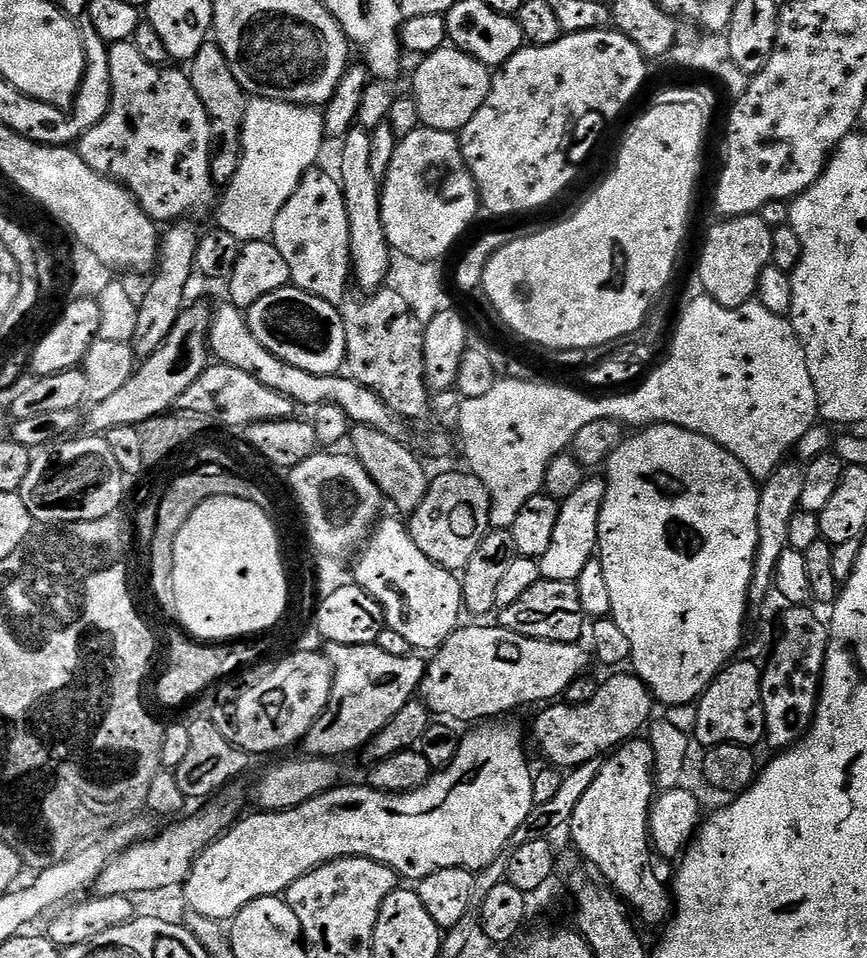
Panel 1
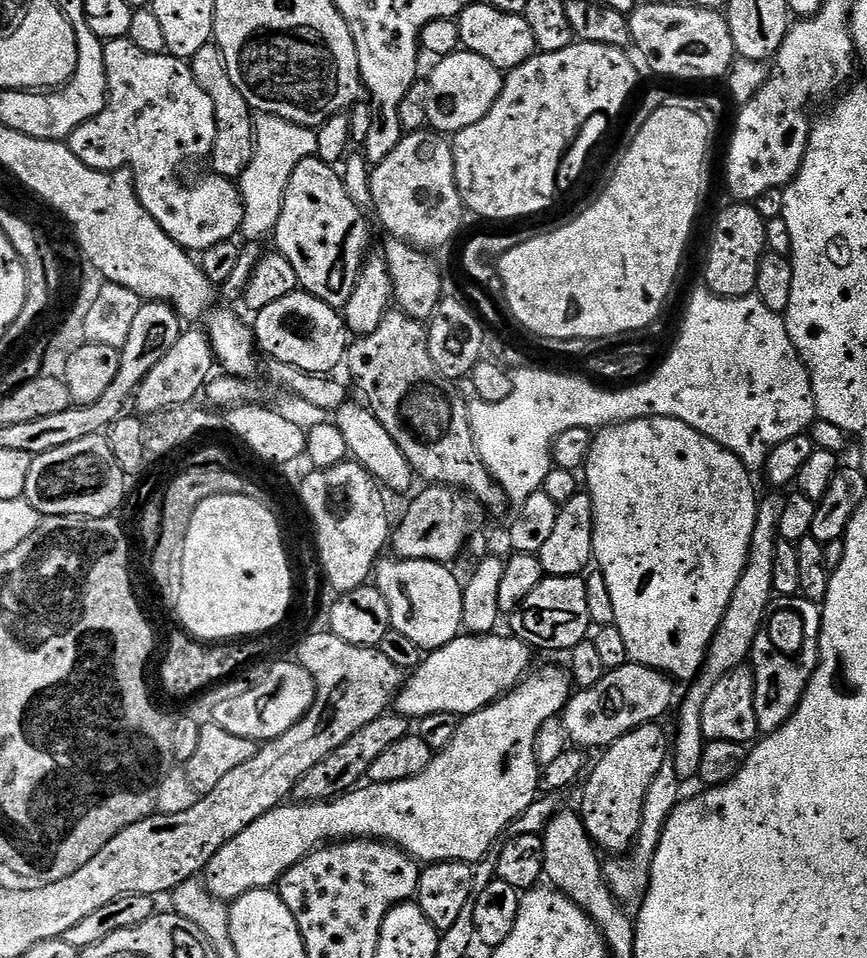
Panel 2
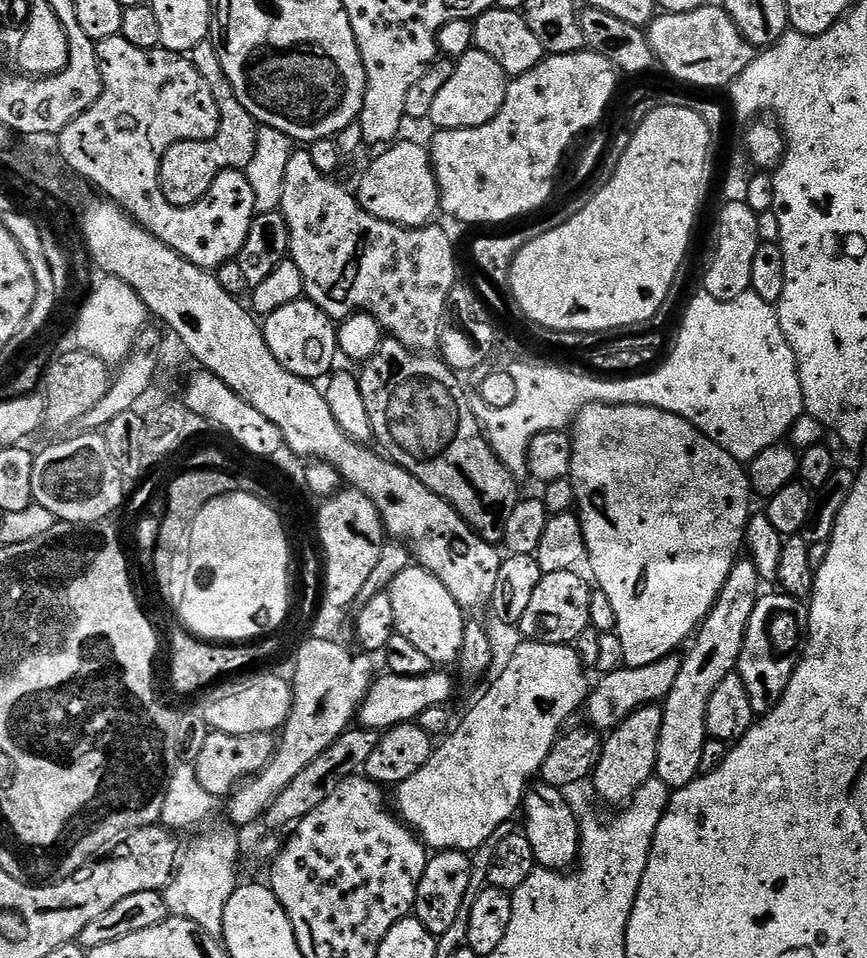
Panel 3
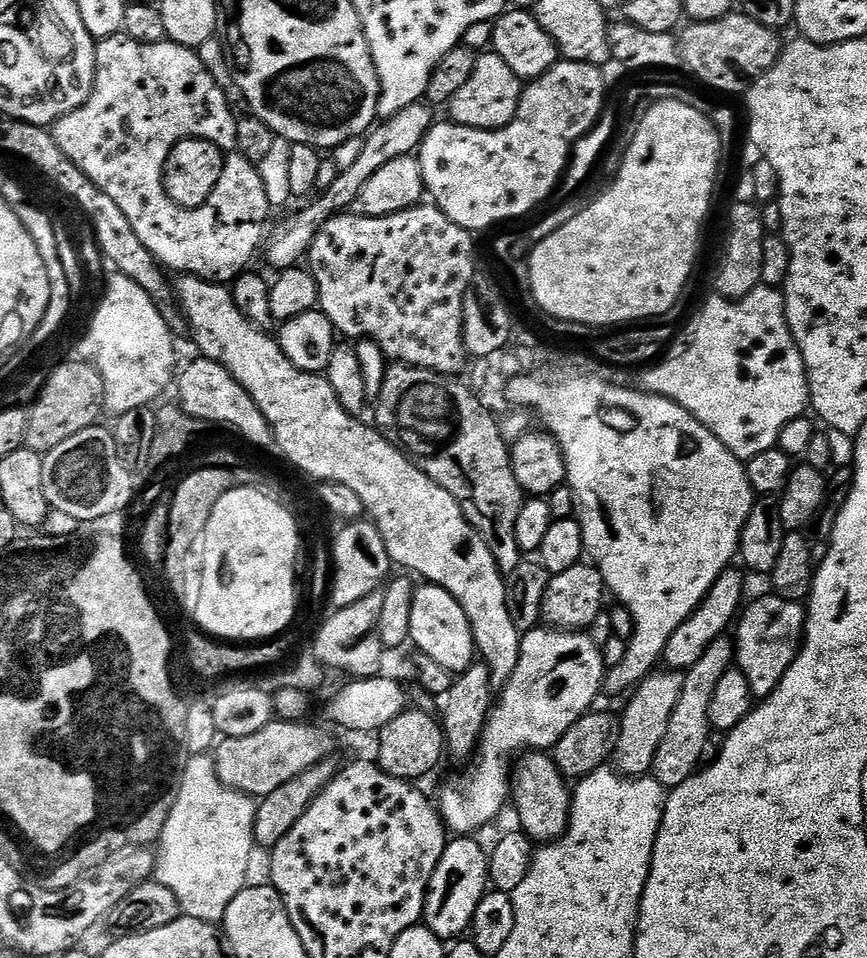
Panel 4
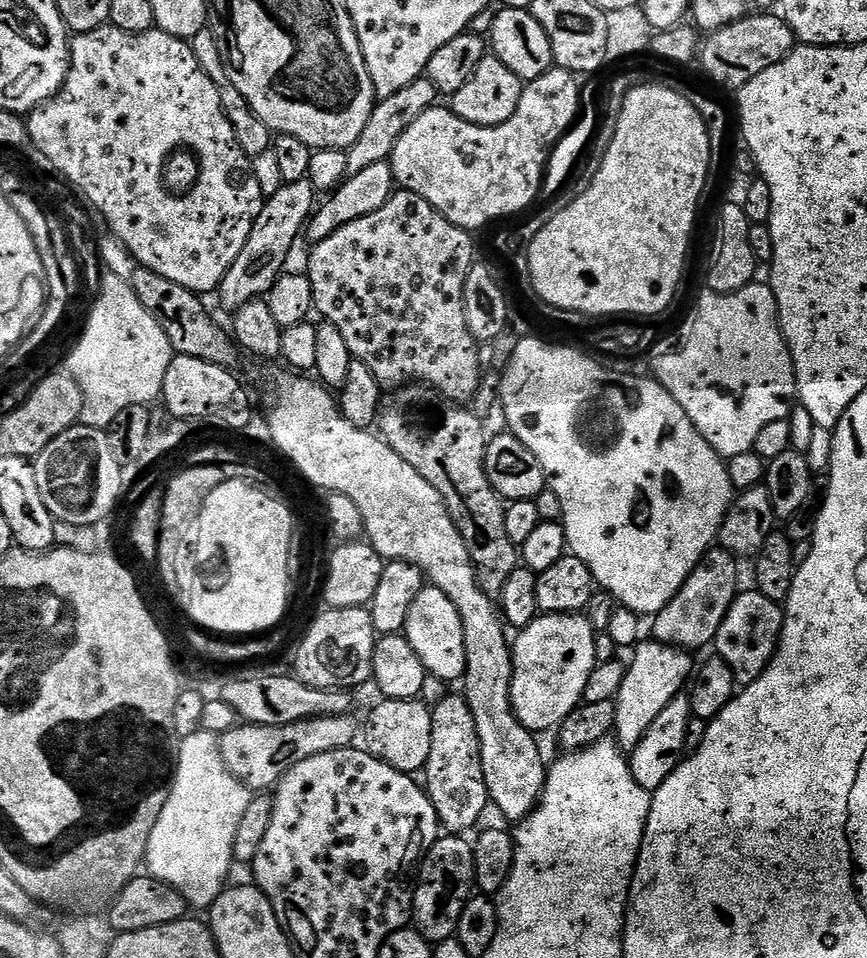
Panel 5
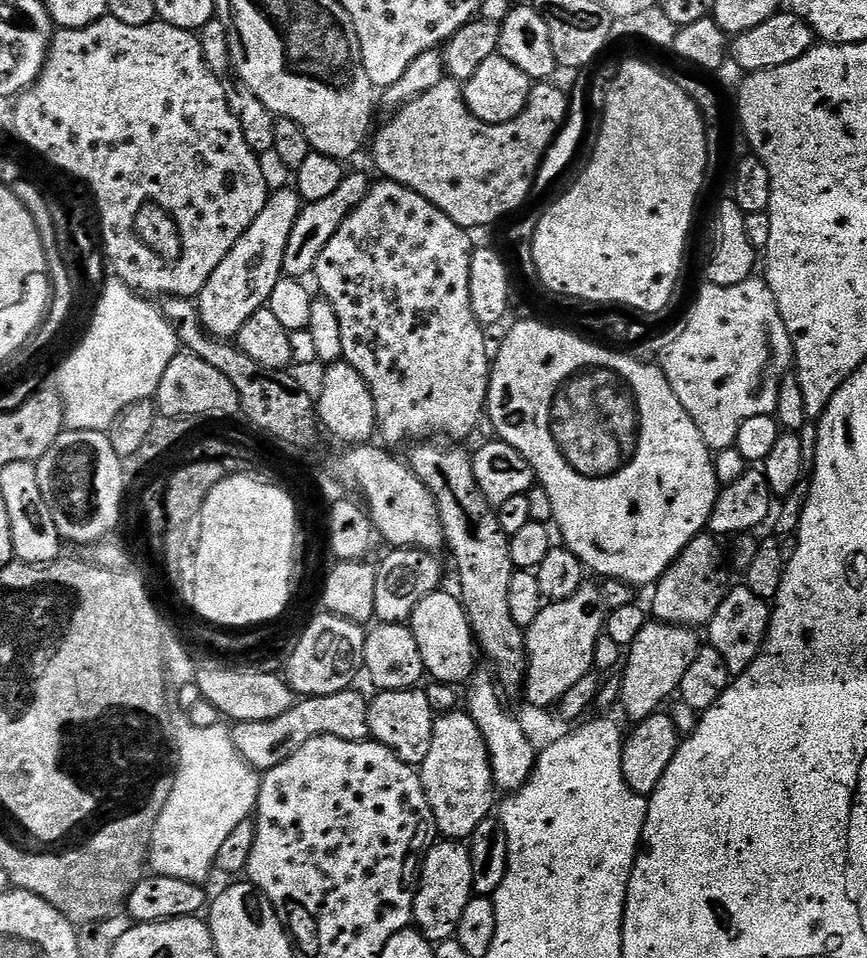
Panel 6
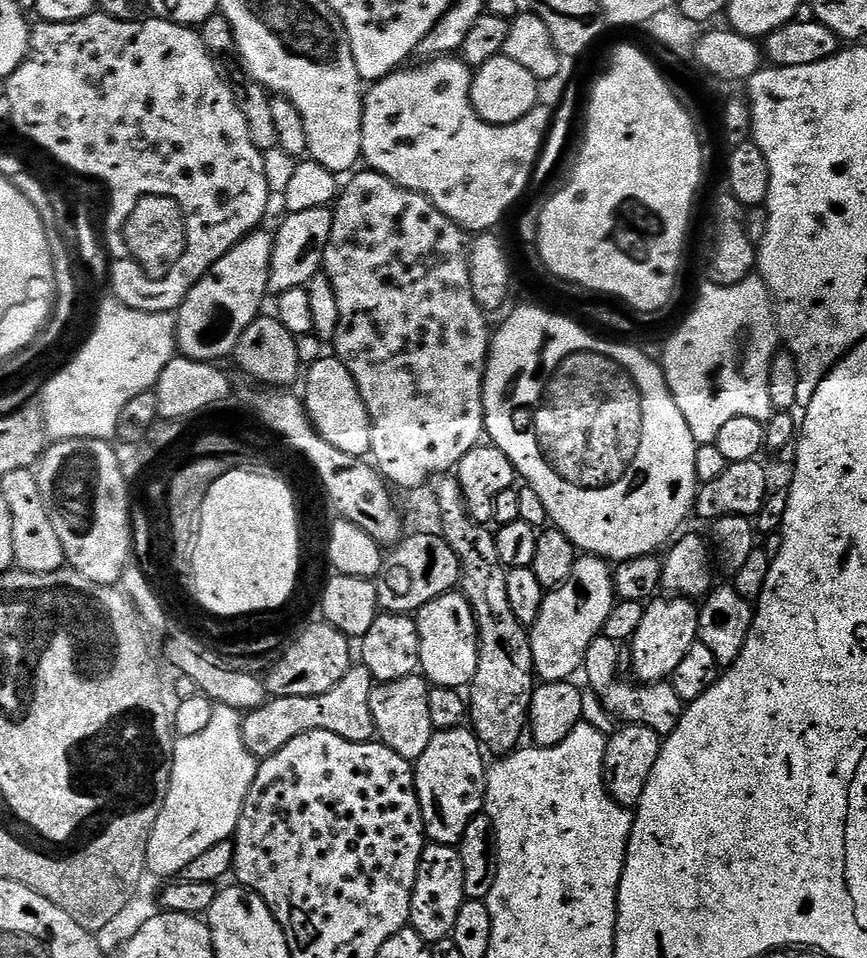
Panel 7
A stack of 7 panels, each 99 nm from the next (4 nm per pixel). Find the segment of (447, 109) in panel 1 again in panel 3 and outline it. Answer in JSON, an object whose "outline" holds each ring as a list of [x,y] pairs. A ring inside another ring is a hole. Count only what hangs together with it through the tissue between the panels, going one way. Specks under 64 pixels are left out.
{"outline":[[[475,50],[467,52],[465,56],[455,61],[456,69],[450,74],[450,82],[438,90],[434,98],[434,106],[430,106],[428,120],[433,129],[446,128],[477,128],[488,124],[502,110],[504,100],[508,96],[508,82],[510,77],[490,58],[490,54],[482,54]]]}

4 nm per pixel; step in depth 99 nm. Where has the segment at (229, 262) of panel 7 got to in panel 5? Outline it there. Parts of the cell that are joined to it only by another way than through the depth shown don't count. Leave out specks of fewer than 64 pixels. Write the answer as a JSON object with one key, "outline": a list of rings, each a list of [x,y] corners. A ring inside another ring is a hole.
{"outline":[[[305,176],[300,181],[285,183],[278,193],[265,199],[262,212],[255,220],[246,246],[242,248],[238,258],[234,258],[234,266],[230,266],[218,289],[218,297],[220,296],[221,302],[229,310],[238,309],[248,301],[265,297],[277,278],[283,275],[286,266],[284,264],[299,234],[301,236],[315,211],[317,194],[311,179]]]}

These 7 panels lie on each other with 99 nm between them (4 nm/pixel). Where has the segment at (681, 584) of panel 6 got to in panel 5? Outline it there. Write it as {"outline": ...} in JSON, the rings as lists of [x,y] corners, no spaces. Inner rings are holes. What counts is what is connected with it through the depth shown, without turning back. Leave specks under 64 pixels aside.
{"outline":[[[719,546],[708,549],[708,553],[698,562],[696,569],[686,578],[686,582],[674,598],[655,616],[651,617],[651,635],[659,644],[669,644],[675,648],[693,650],[704,648],[715,641],[718,630],[736,600],[737,557]]]}

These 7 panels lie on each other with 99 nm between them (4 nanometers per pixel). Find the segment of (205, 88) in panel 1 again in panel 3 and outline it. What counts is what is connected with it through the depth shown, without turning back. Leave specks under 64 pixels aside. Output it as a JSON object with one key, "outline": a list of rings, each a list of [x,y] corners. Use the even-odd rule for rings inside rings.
{"outline":[[[206,39],[190,53],[190,59],[198,74],[202,74],[206,86],[210,86],[210,94],[214,94],[220,125],[208,140],[183,140],[181,144],[166,150],[160,167],[160,189],[162,194],[166,194],[166,202],[179,208],[197,204],[210,190],[210,186],[214,186],[214,178],[218,178],[218,174],[247,169],[250,158],[254,158],[258,127],[246,106],[238,102],[234,86],[230,86],[230,78],[226,78],[222,70],[219,47],[211,39]]]}

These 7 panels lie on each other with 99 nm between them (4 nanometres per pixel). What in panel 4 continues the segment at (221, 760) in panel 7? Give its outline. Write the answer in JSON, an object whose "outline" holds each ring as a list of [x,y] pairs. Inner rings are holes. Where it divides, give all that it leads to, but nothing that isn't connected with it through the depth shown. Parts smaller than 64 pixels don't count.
{"outline":[[[211,755],[193,756],[187,763],[179,773],[172,808],[168,811],[158,847],[155,849],[154,880],[170,890],[183,915],[215,925],[223,921],[226,906],[230,906],[230,902],[246,886],[247,880],[244,879],[248,876],[248,855],[254,849],[252,831],[257,801],[253,797],[245,796],[243,792],[235,792],[233,788],[225,786],[216,776]]]}

